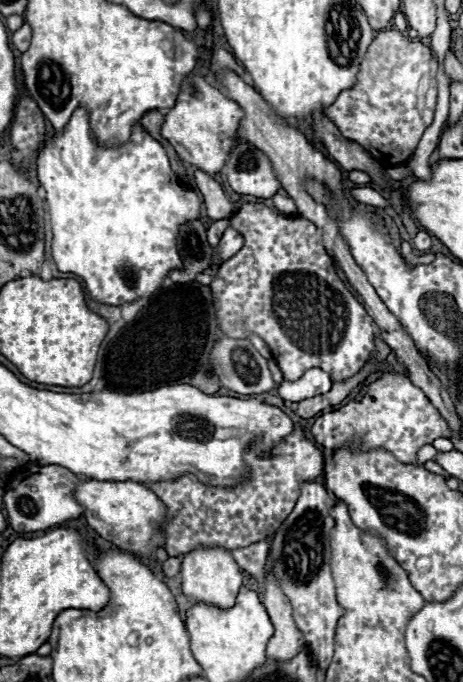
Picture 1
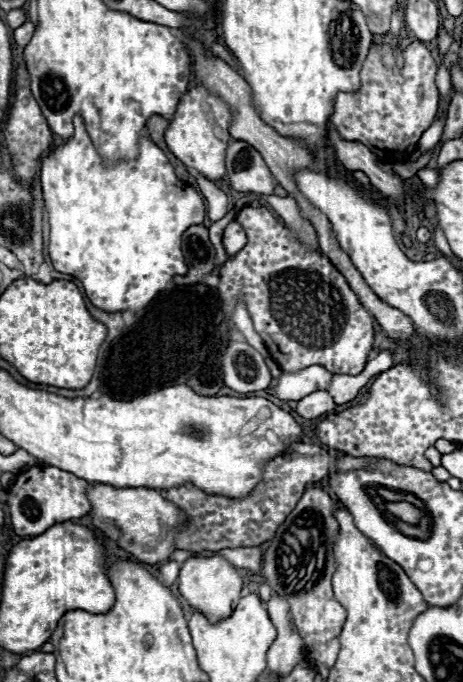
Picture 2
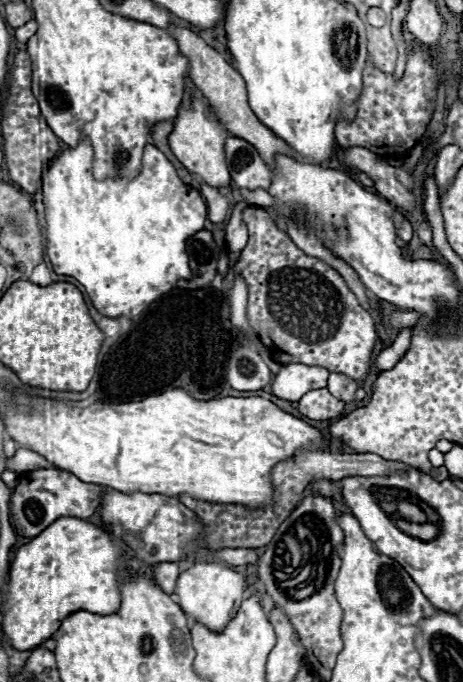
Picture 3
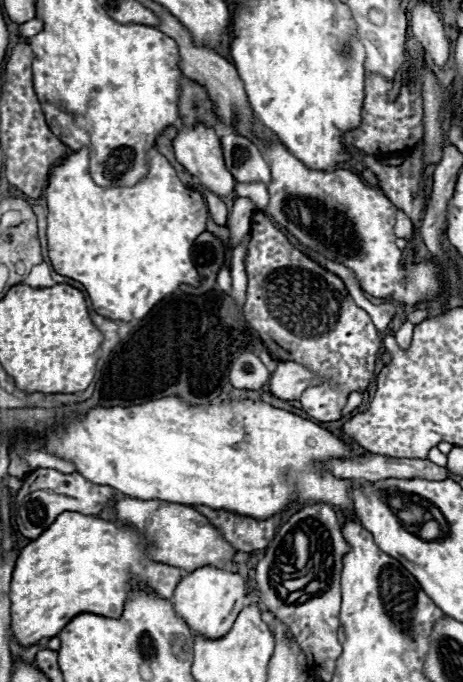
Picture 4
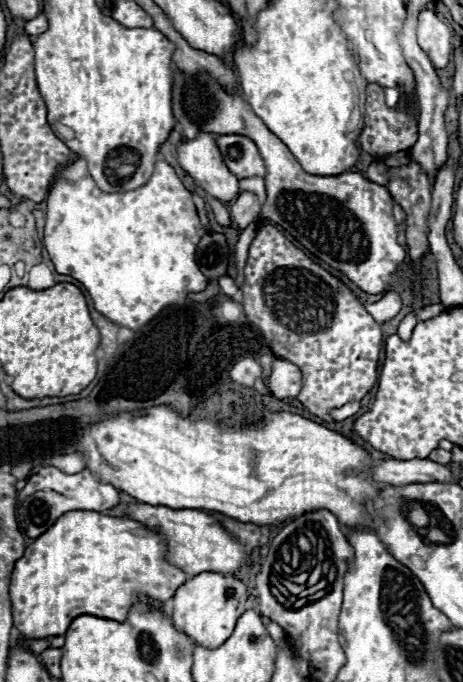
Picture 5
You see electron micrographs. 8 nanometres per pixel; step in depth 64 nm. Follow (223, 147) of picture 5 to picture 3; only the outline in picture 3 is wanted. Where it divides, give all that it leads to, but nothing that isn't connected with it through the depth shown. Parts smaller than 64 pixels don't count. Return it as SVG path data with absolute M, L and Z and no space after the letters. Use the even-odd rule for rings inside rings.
M236 136L226 140L226 164L236 188L268 190L272 184L272 170L264 164L256 148L252 148L252 144L246 140Z

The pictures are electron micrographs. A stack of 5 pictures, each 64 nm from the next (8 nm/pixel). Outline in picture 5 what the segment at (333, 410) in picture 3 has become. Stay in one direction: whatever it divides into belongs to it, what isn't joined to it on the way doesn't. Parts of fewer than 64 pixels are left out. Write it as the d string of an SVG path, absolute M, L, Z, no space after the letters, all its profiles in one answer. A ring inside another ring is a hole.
M264 218L258 222L258 234L250 244L244 274L246 280L240 288L244 312L268 340L276 358L290 360L304 372L304 388L298 394L304 408L332 422L330 412L334 408L354 398L362 400L376 384L382 330L350 288L312 262Z

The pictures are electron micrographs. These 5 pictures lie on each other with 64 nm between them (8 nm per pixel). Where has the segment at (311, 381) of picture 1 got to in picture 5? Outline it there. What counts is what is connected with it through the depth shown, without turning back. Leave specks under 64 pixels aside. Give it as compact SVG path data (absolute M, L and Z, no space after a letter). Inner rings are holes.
M274 358L268 386L276 398L296 398L302 390L302 384L302 370L296 364Z

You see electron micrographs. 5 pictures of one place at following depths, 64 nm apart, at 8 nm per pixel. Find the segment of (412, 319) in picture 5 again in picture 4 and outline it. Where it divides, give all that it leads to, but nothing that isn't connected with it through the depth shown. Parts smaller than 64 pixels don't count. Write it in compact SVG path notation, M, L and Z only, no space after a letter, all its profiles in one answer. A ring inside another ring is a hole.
M404 322L394 336L396 336L398 346L400 346L402 350L406 350L406 348L410 346L410 342L412 342L412 324L410 324L410 322Z

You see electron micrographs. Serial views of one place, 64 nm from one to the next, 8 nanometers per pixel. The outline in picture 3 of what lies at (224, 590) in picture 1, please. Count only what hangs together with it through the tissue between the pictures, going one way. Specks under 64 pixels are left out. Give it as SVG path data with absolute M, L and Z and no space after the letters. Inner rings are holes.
M212 560L212 562L192 562L180 576L176 584L176 596L178 604L184 612L188 612L194 620L202 622L204 626L212 630L224 628L232 616L236 616L236 608L242 602L244 592L244 576L236 570Z

